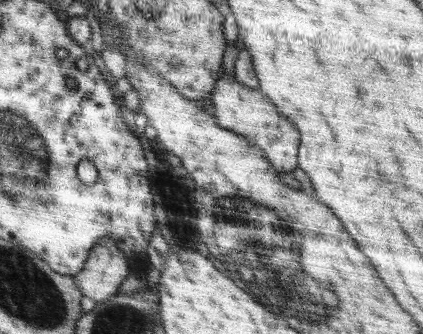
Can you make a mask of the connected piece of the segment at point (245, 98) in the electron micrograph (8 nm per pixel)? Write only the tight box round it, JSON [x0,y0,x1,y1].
[210,71,301,172]

